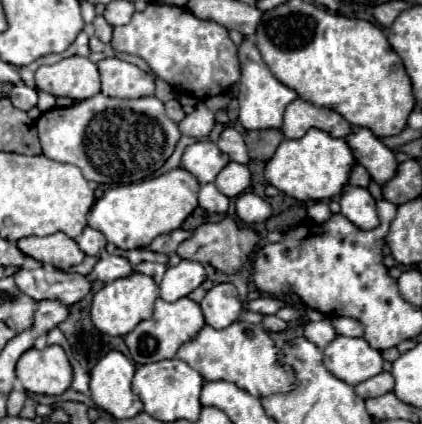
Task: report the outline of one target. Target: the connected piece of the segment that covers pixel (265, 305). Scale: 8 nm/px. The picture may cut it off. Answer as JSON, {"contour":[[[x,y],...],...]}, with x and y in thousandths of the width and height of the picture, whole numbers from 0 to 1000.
{"contour":[[[621,698],[621,703],[588,712],[588,731],[611,736],[611,741],[654,741],[668,722],[673,722],[673,712],[659,703],[645,703],[645,698]]]}

